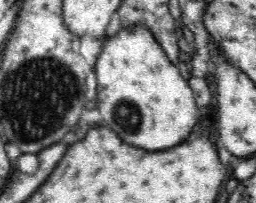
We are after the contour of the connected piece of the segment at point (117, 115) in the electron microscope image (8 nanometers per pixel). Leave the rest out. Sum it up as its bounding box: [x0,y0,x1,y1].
[92,25,198,151]

